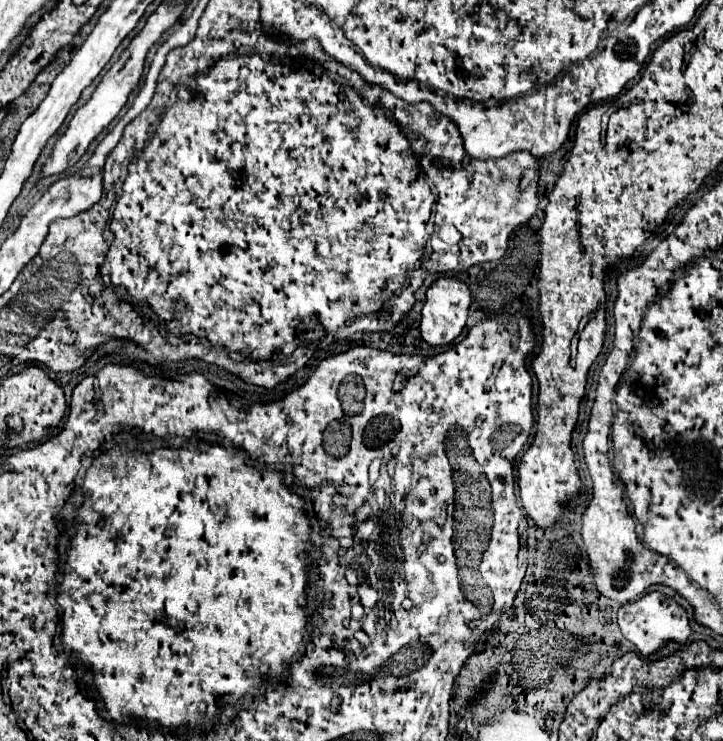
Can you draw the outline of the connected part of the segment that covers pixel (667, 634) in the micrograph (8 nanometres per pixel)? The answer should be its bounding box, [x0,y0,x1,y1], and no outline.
[619,592,691,658]

